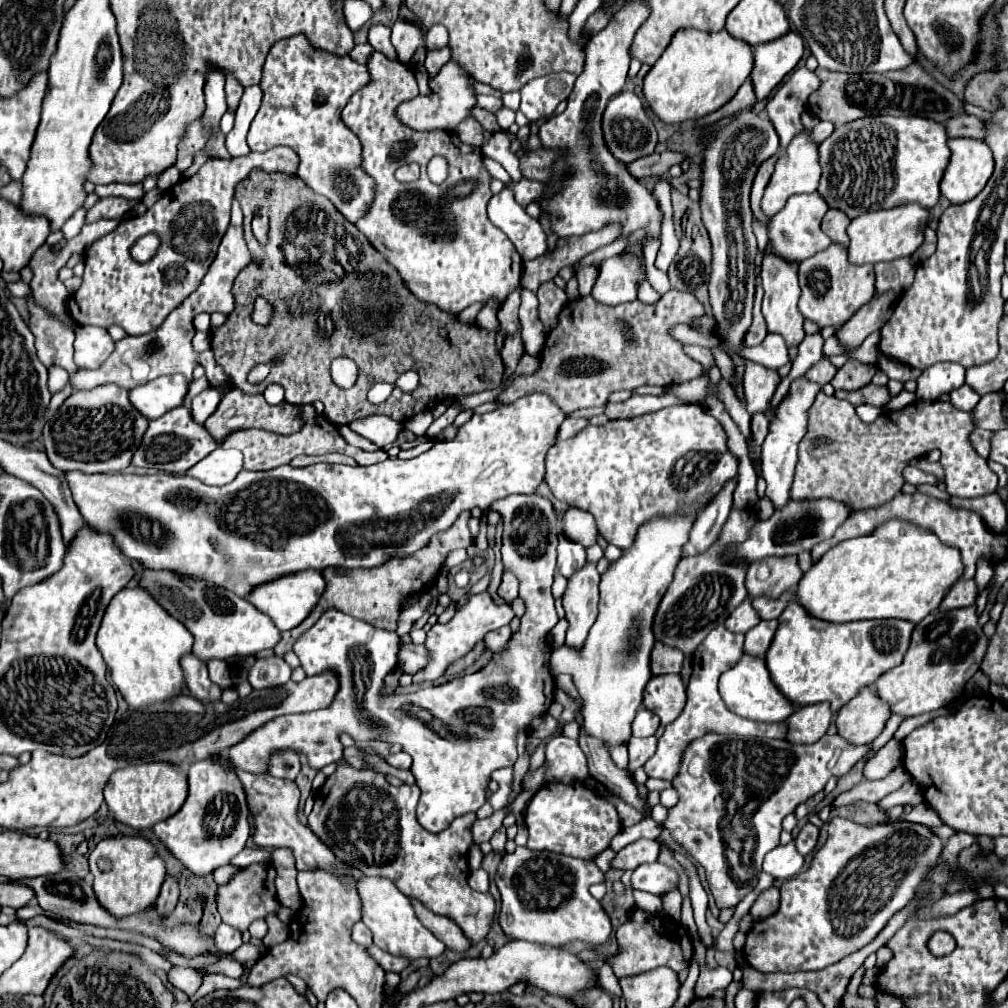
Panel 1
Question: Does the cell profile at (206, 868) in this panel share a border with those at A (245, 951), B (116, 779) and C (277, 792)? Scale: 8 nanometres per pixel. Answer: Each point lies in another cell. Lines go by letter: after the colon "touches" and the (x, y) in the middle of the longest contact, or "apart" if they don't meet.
A: apart
B: touches (181, 805)
C: touches (242, 787)

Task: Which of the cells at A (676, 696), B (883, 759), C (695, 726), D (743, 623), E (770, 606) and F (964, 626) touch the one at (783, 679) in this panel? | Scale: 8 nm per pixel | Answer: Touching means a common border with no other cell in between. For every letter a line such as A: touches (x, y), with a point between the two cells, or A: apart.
A: apart
B: apart
C: apart
D: apart
E: touches (786, 607)
F: touches (902, 658)

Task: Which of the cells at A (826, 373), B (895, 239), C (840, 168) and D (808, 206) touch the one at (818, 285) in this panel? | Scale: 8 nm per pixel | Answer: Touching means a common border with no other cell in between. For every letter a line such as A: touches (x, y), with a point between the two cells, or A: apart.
A: apart
B: touches (853, 263)
C: apart
D: touches (816, 253)

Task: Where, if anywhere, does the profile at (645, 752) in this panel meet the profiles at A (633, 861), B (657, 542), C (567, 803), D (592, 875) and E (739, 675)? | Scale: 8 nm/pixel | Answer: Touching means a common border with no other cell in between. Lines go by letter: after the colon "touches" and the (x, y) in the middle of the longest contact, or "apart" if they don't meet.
A: apart
B: touches (627, 753)
C: apart
D: apart
E: apart

